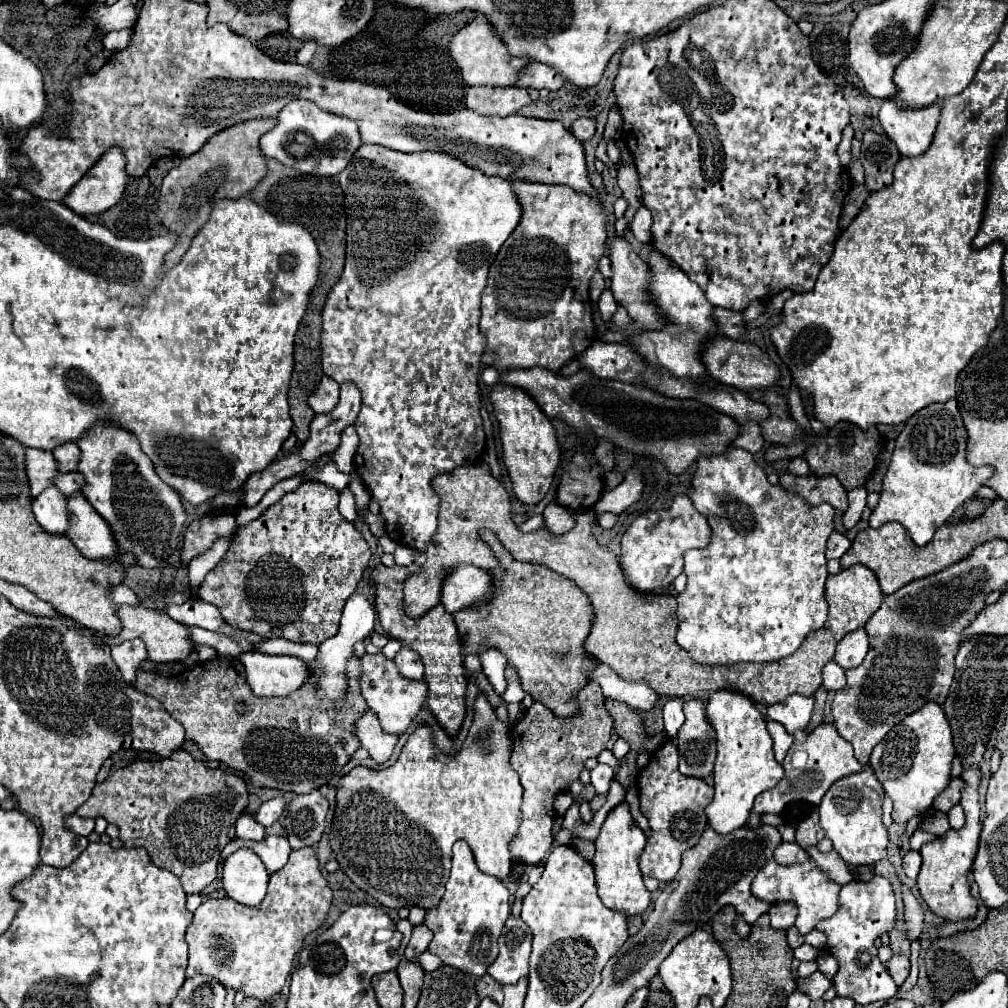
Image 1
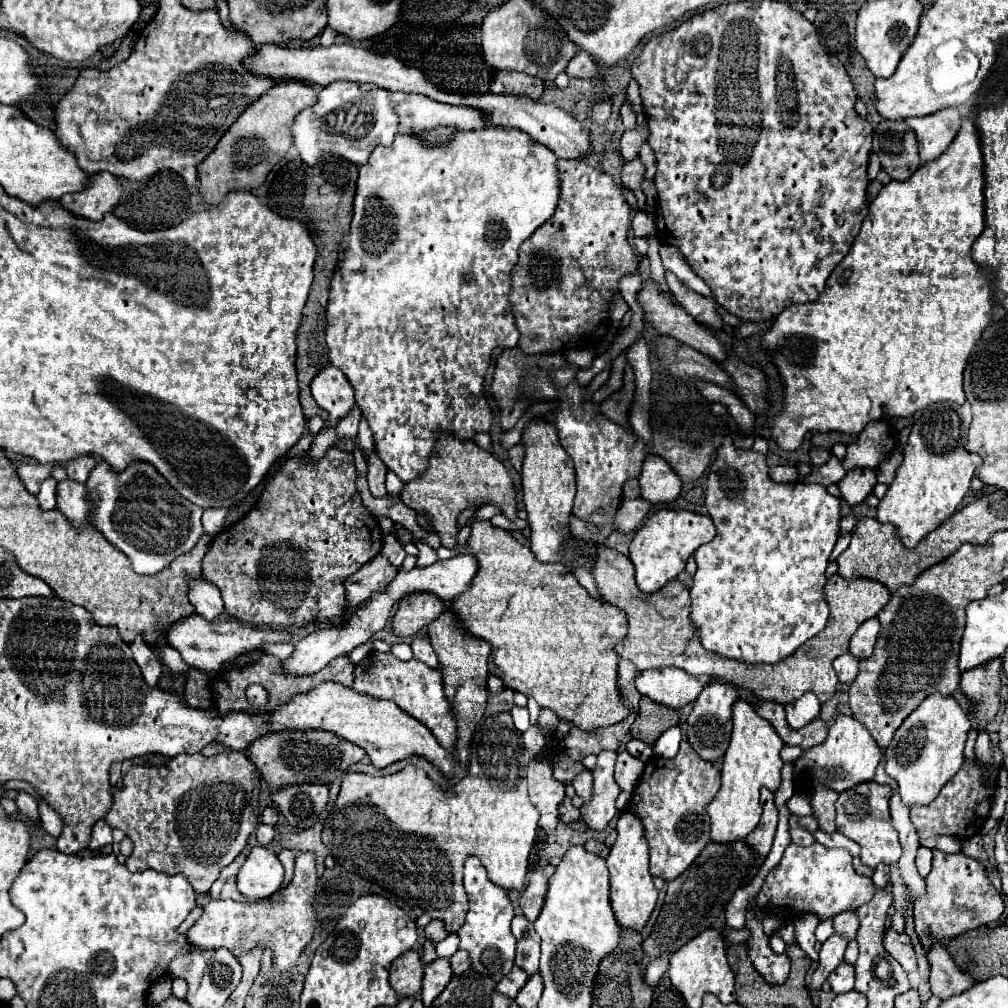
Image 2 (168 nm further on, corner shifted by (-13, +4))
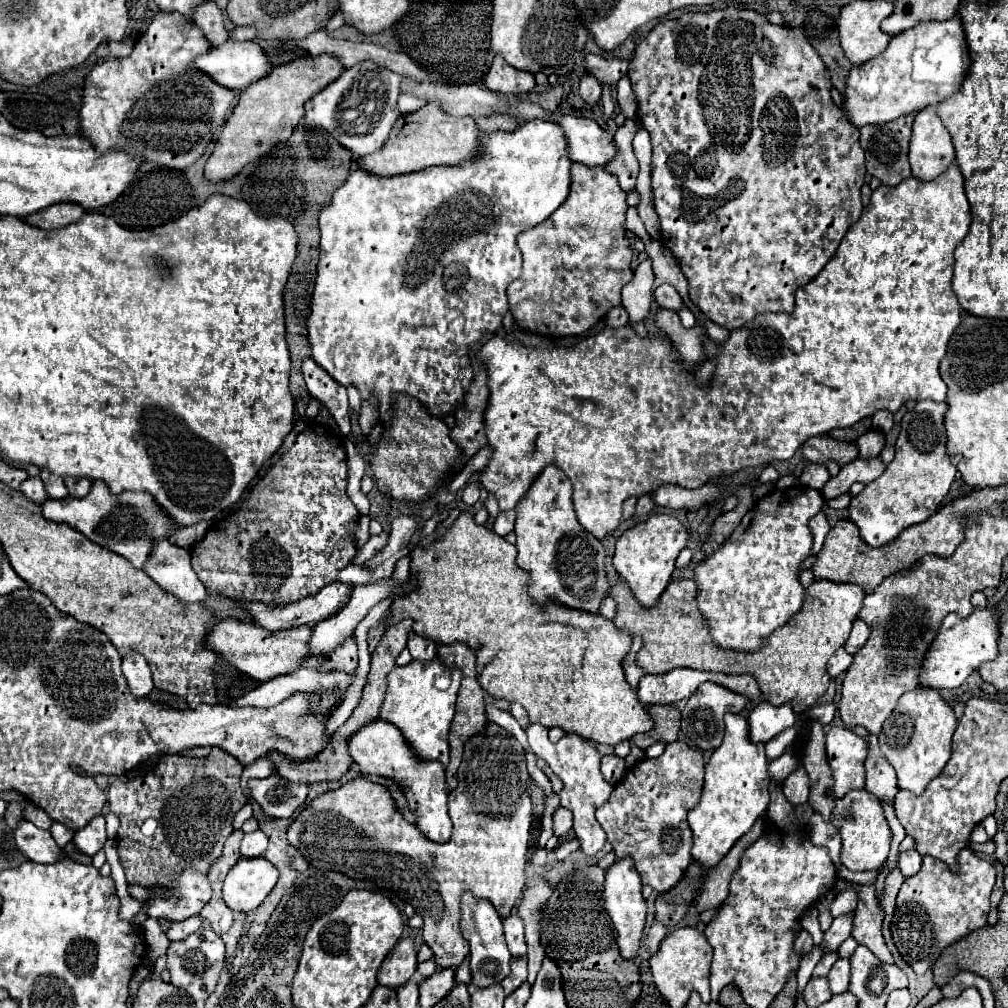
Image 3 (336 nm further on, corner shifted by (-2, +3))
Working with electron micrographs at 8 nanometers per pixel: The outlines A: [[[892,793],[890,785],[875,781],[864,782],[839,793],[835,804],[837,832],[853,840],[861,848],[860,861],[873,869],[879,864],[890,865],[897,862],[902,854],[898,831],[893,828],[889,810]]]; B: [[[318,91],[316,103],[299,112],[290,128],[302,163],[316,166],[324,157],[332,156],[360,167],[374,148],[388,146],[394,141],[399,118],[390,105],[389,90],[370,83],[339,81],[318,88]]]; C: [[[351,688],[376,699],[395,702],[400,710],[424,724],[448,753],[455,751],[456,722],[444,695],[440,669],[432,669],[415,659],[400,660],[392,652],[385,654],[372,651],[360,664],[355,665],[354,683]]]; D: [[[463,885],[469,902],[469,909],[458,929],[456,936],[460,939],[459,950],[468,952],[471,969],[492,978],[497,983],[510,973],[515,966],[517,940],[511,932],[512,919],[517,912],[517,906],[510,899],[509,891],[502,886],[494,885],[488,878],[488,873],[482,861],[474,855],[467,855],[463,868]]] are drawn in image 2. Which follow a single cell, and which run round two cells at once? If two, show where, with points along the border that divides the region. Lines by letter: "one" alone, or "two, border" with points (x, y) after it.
A: one
B: one
C: one
D: one

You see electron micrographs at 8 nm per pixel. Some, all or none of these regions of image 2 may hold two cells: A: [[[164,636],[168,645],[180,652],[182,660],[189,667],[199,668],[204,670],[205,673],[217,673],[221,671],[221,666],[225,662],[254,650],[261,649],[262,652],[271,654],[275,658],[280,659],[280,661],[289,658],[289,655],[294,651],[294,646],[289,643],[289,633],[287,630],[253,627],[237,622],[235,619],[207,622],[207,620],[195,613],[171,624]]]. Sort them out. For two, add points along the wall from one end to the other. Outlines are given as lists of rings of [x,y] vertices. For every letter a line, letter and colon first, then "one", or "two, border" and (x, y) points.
A: two, border (288, 643), (285, 641), (269, 642), (261, 649)

